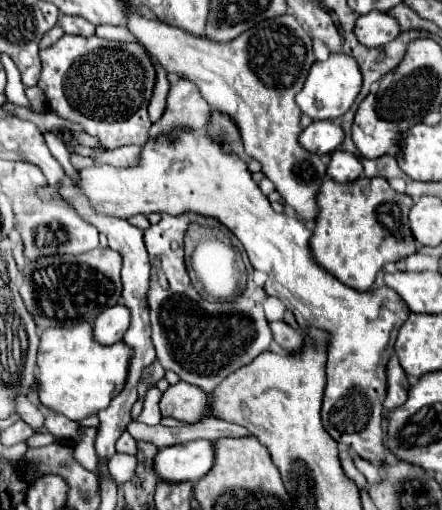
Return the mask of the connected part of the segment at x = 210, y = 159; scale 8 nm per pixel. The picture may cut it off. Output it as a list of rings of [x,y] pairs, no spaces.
[[[173,130],[173,142],[169,138],[157,138],[157,142],[145,142],[141,146],[141,158],[137,166],[129,168],[117,168],[109,164],[95,164],[83,170],[77,170],[77,188],[85,198],[89,198],[89,204],[97,214],[105,216],[117,216],[129,220],[135,214],[153,214],[153,212],[167,212],[167,214],[185,214],[195,212],[201,216],[209,216],[219,220],[223,226],[227,226],[233,236],[243,244],[251,266],[255,270],[267,272],[265,292],[279,298],[297,318],[297,324],[301,328],[305,326],[317,326],[327,332],[331,332],[331,344],[327,350],[327,386],[323,394],[323,408],[321,408],[321,420],[329,436],[345,444],[349,450],[353,450],[357,456],[383,466],[385,464],[385,446],[383,446],[383,398],[385,398],[385,366],[389,356],[393,354],[393,336],[395,330],[407,320],[409,308],[405,302],[387,286],[379,288],[377,292],[357,292],[345,284],[341,284],[337,278],[321,270],[311,254],[309,254],[309,236],[311,230],[287,214],[277,214],[271,206],[267,196],[259,190],[259,186],[253,182],[251,172],[247,170],[245,160],[241,156],[227,152],[221,148],[221,142],[209,136],[197,136],[195,132],[183,132]]]

